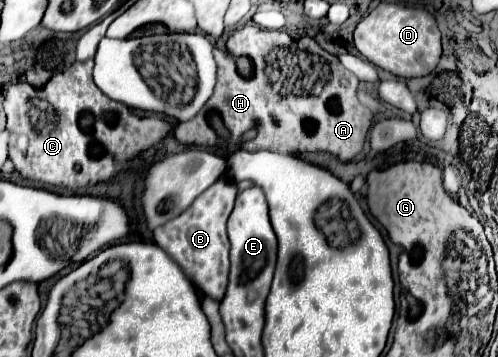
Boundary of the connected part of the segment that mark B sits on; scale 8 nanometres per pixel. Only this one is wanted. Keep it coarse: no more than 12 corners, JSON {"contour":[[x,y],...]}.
{"contour":[[218,178],[152,232],[196,288],[228,282],[236,182]]}

